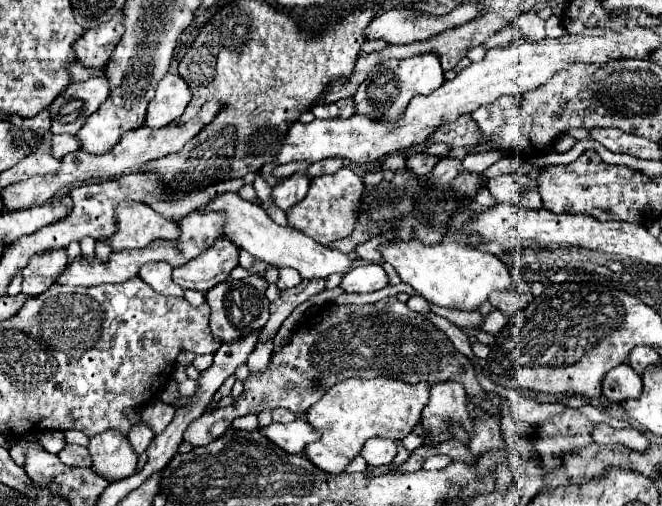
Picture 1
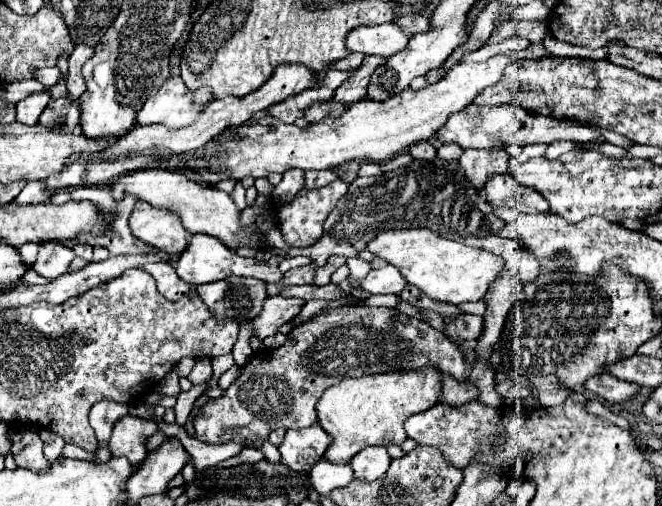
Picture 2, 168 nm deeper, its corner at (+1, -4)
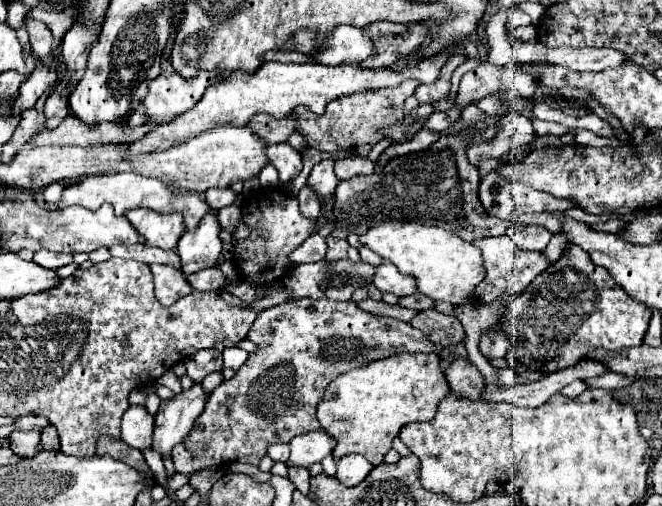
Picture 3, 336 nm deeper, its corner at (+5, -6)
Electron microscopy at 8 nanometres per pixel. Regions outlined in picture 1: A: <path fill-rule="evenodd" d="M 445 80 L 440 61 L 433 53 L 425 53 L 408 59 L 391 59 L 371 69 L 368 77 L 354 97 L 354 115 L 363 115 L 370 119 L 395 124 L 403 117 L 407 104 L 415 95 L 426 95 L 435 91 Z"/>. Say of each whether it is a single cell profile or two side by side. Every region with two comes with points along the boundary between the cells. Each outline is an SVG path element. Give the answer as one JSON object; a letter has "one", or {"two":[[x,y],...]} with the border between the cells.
{"A":"one"}

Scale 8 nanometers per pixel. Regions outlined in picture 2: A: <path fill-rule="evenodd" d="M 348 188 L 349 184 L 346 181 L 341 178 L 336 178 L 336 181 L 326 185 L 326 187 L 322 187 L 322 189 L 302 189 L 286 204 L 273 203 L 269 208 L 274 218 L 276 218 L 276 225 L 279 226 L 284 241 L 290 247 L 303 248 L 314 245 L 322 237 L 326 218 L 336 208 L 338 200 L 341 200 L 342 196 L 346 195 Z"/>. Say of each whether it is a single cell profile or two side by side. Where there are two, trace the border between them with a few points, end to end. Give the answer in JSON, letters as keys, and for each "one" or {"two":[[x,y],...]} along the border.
{"A":"one"}

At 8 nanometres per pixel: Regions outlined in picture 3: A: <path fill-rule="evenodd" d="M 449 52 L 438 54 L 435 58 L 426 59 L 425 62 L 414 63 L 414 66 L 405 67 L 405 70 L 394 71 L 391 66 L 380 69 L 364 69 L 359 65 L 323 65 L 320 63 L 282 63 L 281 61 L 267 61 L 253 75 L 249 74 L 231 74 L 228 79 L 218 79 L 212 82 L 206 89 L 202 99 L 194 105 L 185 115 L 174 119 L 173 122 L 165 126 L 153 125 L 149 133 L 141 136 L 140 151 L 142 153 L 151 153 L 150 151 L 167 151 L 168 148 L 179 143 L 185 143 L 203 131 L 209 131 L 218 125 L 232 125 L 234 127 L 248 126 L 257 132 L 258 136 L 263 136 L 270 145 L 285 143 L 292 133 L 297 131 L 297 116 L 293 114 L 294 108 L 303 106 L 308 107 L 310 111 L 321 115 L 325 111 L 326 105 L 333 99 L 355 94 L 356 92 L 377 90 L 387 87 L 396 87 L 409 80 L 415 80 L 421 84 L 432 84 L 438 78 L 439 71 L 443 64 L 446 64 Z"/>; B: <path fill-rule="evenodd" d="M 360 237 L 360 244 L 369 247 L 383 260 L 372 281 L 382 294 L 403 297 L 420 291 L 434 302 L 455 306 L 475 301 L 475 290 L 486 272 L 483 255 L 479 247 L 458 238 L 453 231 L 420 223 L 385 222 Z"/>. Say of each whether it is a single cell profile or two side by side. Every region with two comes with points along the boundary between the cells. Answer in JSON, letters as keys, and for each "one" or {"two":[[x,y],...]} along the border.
{"A":{"two":[[292,113],[277,116],[265,111],[259,111],[247,125]]},"B":{"two":[[383,261],[391,262],[402,273],[412,277],[418,290]]}}

